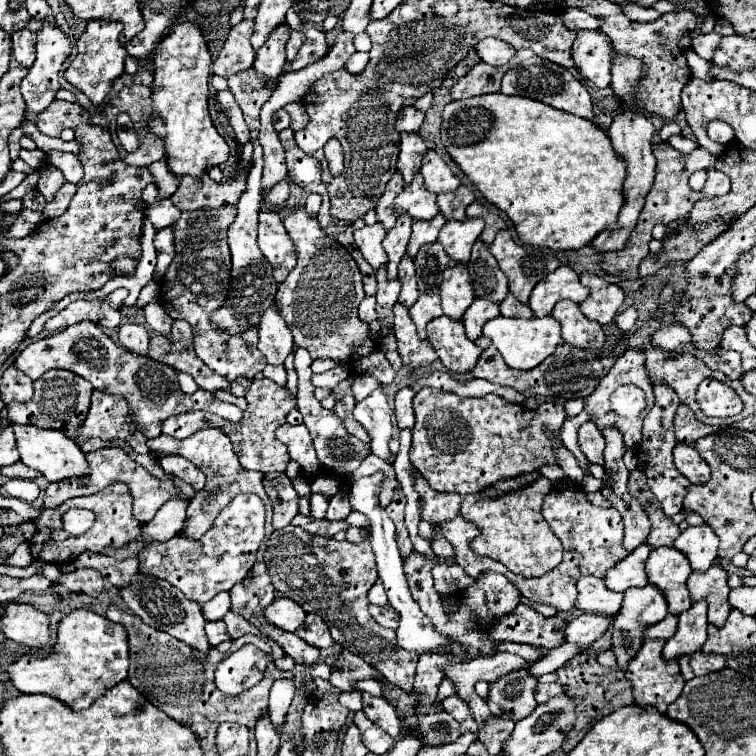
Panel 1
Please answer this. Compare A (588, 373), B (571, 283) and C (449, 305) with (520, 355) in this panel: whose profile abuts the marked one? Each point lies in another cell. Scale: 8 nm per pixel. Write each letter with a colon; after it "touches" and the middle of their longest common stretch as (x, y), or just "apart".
A: touches (518, 368)
B: touches (542, 316)
C: apart

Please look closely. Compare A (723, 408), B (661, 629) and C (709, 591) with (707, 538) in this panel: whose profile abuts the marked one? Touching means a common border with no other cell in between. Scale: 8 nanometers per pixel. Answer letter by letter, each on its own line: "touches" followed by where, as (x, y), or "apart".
A: apart
B: apart
C: touches (705, 570)

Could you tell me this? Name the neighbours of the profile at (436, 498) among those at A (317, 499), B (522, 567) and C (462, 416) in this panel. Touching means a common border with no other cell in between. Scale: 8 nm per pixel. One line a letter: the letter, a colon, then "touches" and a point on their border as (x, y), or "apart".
A: apart
B: touches (461, 505)
C: touches (431, 487)

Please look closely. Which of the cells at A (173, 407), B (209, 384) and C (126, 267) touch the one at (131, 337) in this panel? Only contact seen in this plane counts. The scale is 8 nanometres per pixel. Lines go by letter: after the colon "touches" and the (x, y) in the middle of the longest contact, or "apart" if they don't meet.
A: touches (131, 351)
B: touches (148, 346)
C: apart

